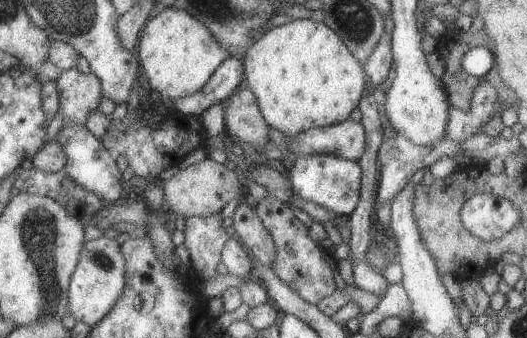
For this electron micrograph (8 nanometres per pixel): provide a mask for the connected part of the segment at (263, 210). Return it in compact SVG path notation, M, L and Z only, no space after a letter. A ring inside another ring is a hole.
M271 194L264 200L255 204L257 215L269 231L276 243L276 256L269 265L272 272L286 283L301 299L310 304L317 305L320 299L335 293L335 273L332 259L324 254L320 242L316 242L309 236L309 228L305 226L294 214L294 209L289 203L277 200Z

